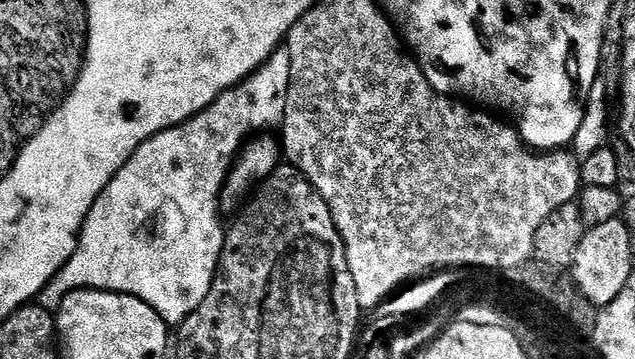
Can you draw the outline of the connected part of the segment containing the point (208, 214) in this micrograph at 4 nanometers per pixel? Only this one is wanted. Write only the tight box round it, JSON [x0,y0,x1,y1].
[40,46,291,326]

